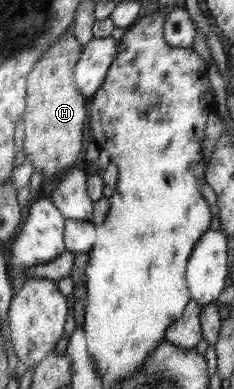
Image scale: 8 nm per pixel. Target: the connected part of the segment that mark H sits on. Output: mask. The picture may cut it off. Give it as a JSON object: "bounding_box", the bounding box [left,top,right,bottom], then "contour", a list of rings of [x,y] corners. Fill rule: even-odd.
{"bounding_box":[23,30,88,182],"contour":[[[65,30],[63,36],[49,45],[47,52],[41,56],[39,63],[35,65],[31,75],[27,77],[27,112],[24,113],[24,148],[23,152],[36,172],[40,172],[43,182],[58,176],[62,170],[72,168],[82,152],[82,140],[84,140],[84,124],[88,118],[86,100],[79,92],[75,84],[75,66],[80,61],[83,45],[76,37]]]}

